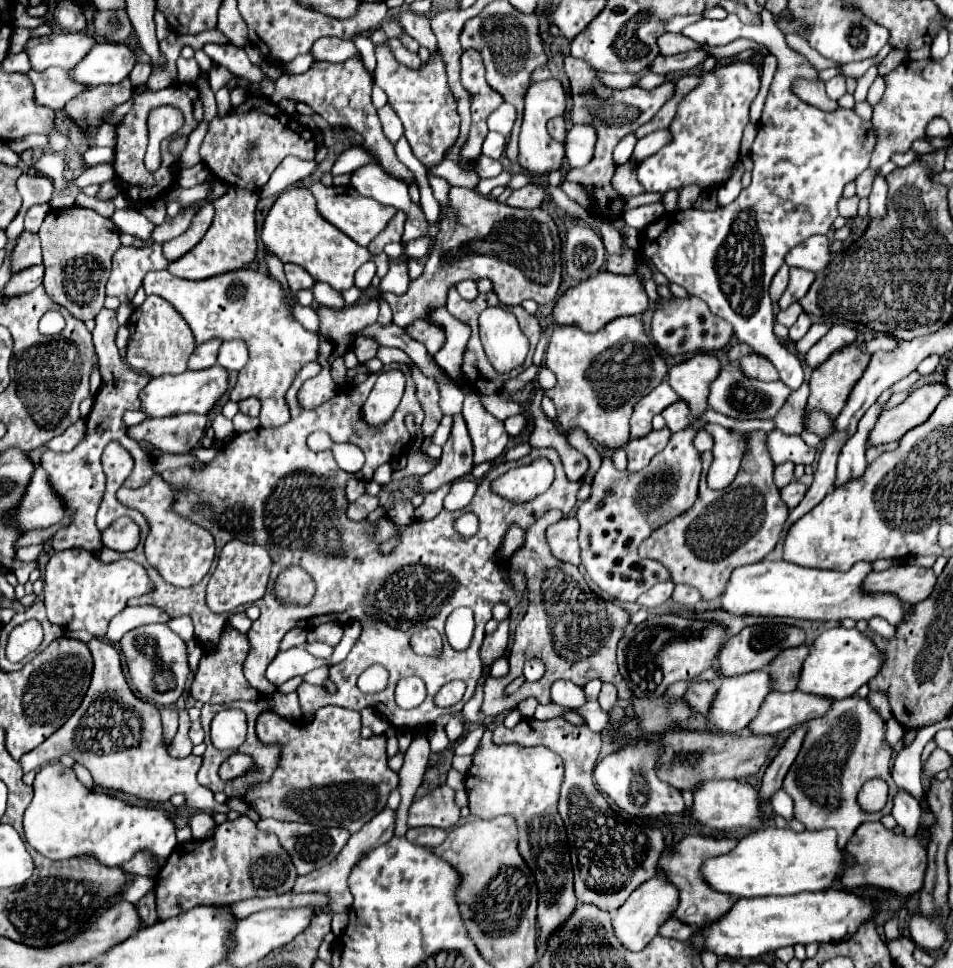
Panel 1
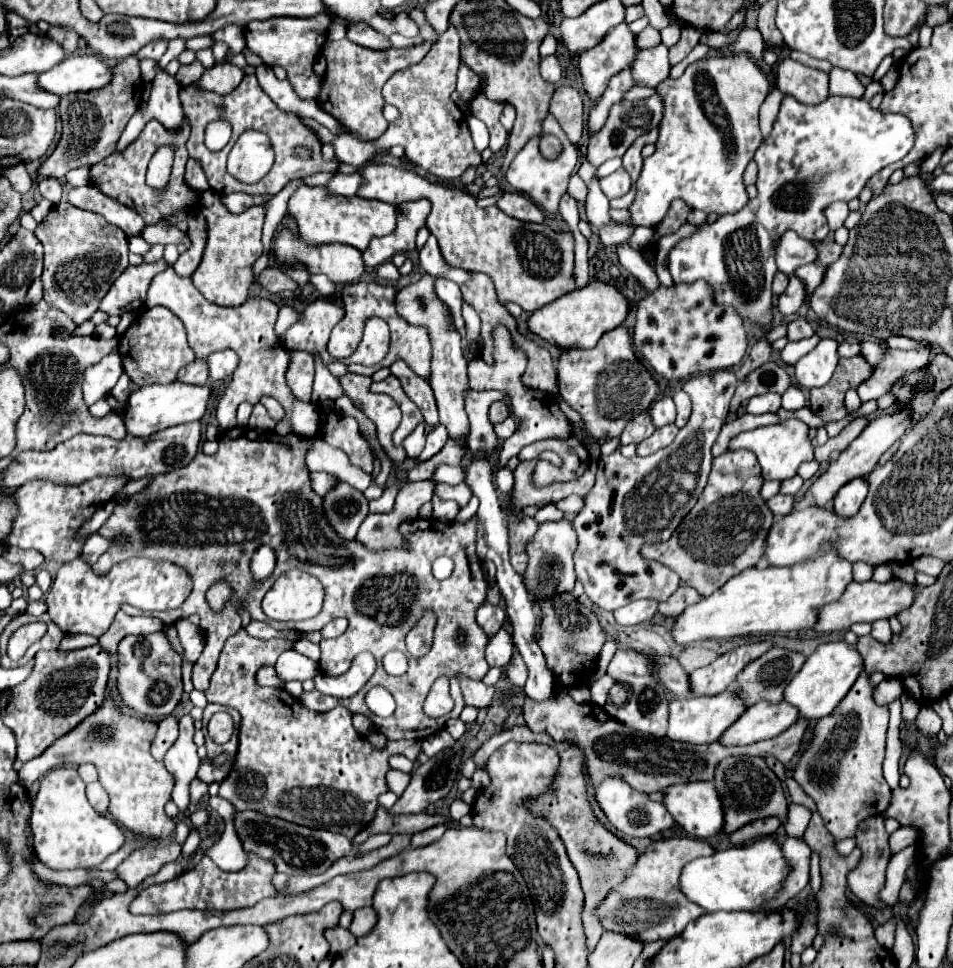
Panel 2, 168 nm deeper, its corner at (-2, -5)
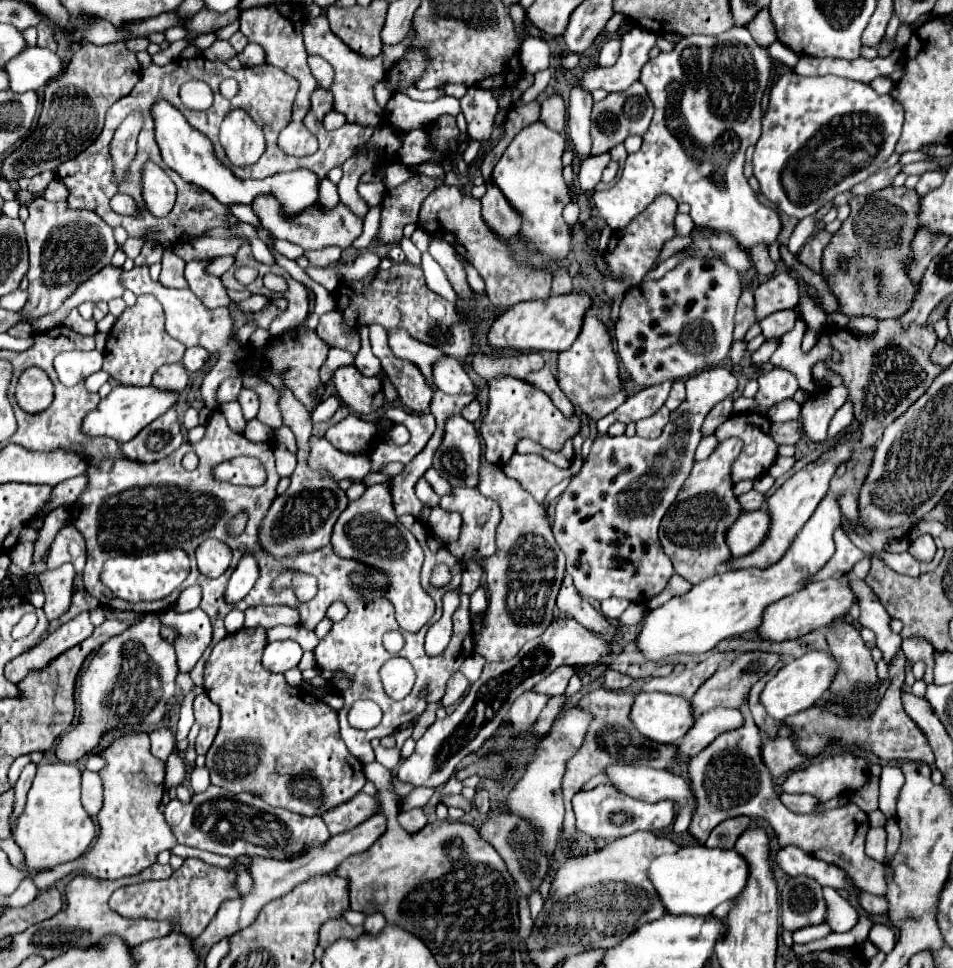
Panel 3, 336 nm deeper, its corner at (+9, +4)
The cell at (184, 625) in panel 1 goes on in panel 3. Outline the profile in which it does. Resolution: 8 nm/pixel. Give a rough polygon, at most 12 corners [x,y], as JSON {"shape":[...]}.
{"shape":[[200,585],[186,587],[174,601],[174,611],[184,613],[200,605]]}

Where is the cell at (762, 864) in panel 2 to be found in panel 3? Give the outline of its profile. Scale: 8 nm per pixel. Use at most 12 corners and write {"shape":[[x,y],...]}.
{"shape":[[682,847],[648,879],[670,915],[710,915],[748,865],[734,849]]}

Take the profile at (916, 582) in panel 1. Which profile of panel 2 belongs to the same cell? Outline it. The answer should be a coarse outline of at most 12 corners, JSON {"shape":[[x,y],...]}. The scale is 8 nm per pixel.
{"shape":[[899,578],[851,582],[819,610],[817,632],[897,616],[915,600]]}

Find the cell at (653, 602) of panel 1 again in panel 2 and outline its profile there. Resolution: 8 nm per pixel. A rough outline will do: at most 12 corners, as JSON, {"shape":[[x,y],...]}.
{"shape":[[635,600],[615,610],[623,626],[649,622],[657,614],[657,600]]}

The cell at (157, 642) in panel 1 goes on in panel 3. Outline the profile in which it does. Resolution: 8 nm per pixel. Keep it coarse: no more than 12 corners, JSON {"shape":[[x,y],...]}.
{"shape":[[148,613],[80,677],[72,763],[118,725],[154,727],[176,691],[174,645]]}

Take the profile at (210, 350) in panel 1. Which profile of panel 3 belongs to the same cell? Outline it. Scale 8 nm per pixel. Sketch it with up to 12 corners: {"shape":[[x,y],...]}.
{"shape":[[180,363],[160,367],[152,377],[158,391],[180,393],[188,373]]}

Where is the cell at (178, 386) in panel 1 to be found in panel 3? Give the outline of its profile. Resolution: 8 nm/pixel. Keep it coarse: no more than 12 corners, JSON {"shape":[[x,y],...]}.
{"shape":[[116,385],[82,421],[86,437],[126,443],[178,401]]}

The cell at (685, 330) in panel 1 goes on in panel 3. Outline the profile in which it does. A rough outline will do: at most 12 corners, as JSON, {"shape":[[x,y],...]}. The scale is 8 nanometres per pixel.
{"shape":[[690,255],[628,291],[614,327],[650,387],[724,361],[742,281]]}

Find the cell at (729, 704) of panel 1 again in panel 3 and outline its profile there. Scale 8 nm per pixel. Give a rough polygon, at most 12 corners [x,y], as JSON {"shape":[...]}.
{"shape":[[638,693],[630,721],[654,743],[692,727],[686,699]]}

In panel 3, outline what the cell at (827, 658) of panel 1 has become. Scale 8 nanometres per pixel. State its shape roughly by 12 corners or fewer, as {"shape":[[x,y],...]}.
{"shape":[[830,653],[786,663],[760,693],[774,721],[814,707],[836,675]]}

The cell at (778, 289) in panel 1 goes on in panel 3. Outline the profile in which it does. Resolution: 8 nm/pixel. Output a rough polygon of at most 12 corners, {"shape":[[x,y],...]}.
{"shape":[[766,243],[750,249],[750,261],[756,271],[770,275],[774,261],[768,255]]}

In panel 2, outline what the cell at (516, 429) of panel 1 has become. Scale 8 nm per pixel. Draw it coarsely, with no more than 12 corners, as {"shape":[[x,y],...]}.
{"shape":[[509,416],[505,422],[495,426],[501,440],[507,440],[515,430],[515,418]]}

